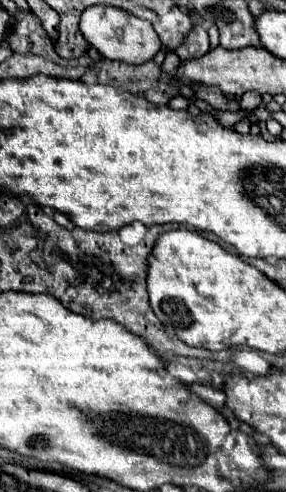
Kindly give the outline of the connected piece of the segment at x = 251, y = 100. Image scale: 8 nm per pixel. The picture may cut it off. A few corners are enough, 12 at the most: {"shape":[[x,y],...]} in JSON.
{"shape":[[246,91],[240,107],[252,111],[262,105],[258,91]]}

